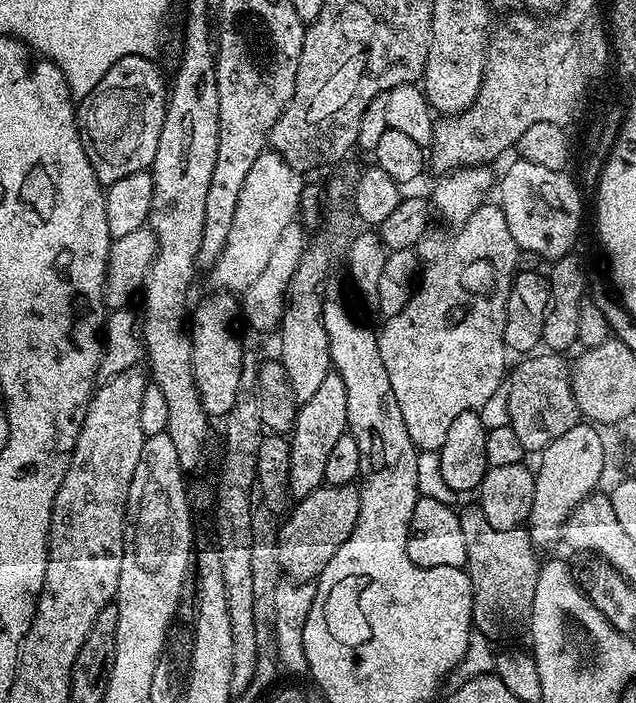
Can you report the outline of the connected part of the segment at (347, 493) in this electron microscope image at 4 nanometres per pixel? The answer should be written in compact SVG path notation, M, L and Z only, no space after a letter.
M323 484L297 501L279 525L278 560L281 571L295 582L311 583L319 579L330 558L338 552L338 547L353 533L360 509L360 492L352 484Z

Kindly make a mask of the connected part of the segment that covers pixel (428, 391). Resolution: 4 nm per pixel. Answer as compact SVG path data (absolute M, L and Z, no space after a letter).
M486 202L478 210L474 210L474 214L470 214L466 223L459 225L457 232L460 233L450 240L444 253L423 269L410 302L406 302L406 306L402 306L402 310L398 310L398 314L387 317L383 321L384 325L379 325L376 338L378 350L382 354L382 363L386 365L386 375L390 377L390 387L394 389L394 398L398 398L398 410L402 410L402 422L406 422L406 430L410 430L410 438L420 452L439 452L442 442L446 442L446 433L450 430L450 422L454 422L454 418L458 418L458 414L480 409L482 402L489 400L490 394L494 394L494 390L501 388L506 380L506 368L504 372L506 310L508 309L508 295L512 278L517 273L516 259L520 249L514 242L514 234L510 234L510 226L506 226L506 214L496 202Z

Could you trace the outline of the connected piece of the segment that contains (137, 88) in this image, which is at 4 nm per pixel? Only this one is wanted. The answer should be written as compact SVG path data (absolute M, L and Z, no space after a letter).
M123 56L106 70L106 74L76 104L76 125L80 127L80 141L86 150L86 158L90 158L90 166L94 166L94 174L102 186L118 182L118 178L126 178L126 174L143 172L151 169L154 154L158 154L158 138L162 135L162 122L168 109L169 85L164 84L164 76L155 64L152 56Z

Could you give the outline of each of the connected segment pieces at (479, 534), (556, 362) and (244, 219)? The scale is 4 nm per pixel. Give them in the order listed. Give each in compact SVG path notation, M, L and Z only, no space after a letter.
M472 502L469 508L460 508L458 515L462 526L462 538L466 538L466 571L472 583L472 627L481 632L487 640L512 640L529 631L534 610L534 589L538 586L538 574L541 561L536 560L538 549L531 542L527 527L514 530L494 530L490 522L486 522L486 514L482 514L479 503Z
M532 354L516 369L511 369L506 380L508 389L509 424L514 434L522 441L525 453L540 454L548 444L565 434L566 430L581 419L581 412L575 404L571 388L569 365L564 365L565 357L560 354Z
M266 150L254 158L254 166L250 166L250 174L246 174L246 182L242 182L238 206L234 206L226 246L210 269L213 289L243 294L262 275L282 230L286 230L300 212L300 197L306 191L306 185L300 180L303 180L301 173L295 172L277 152Z

